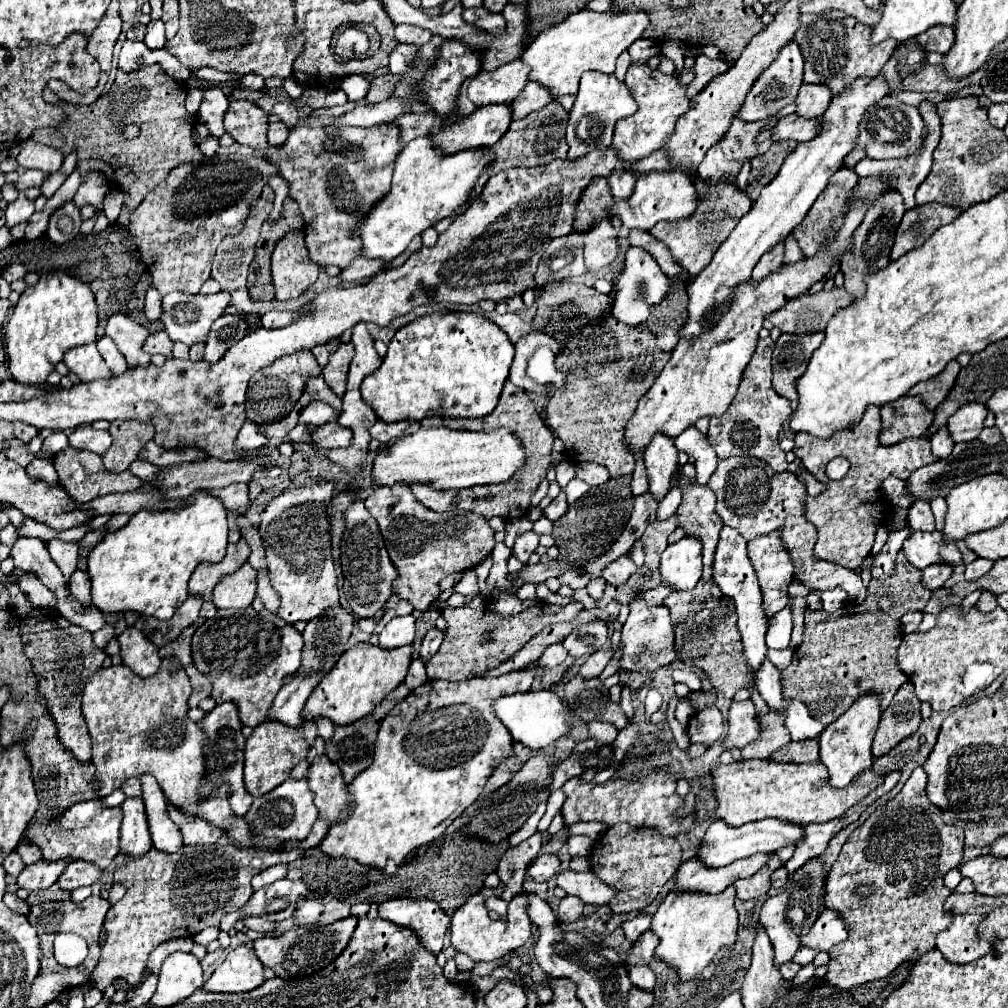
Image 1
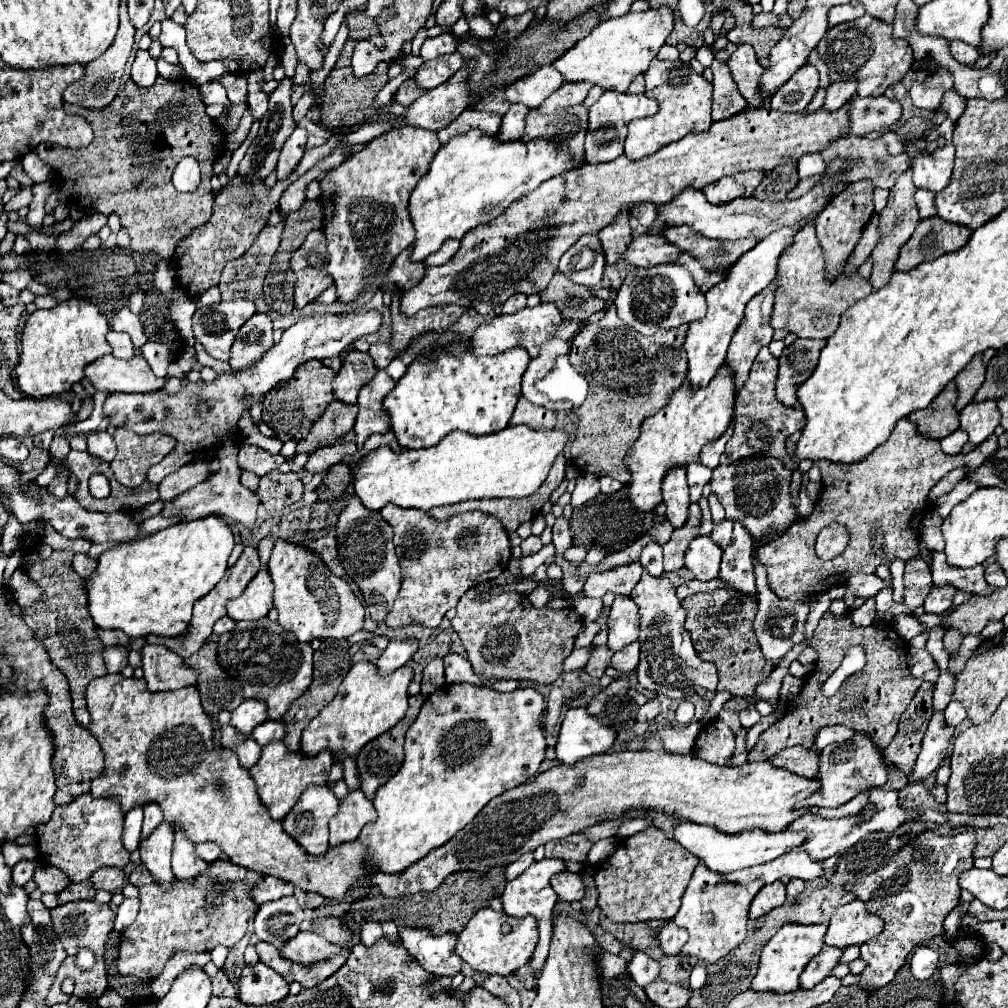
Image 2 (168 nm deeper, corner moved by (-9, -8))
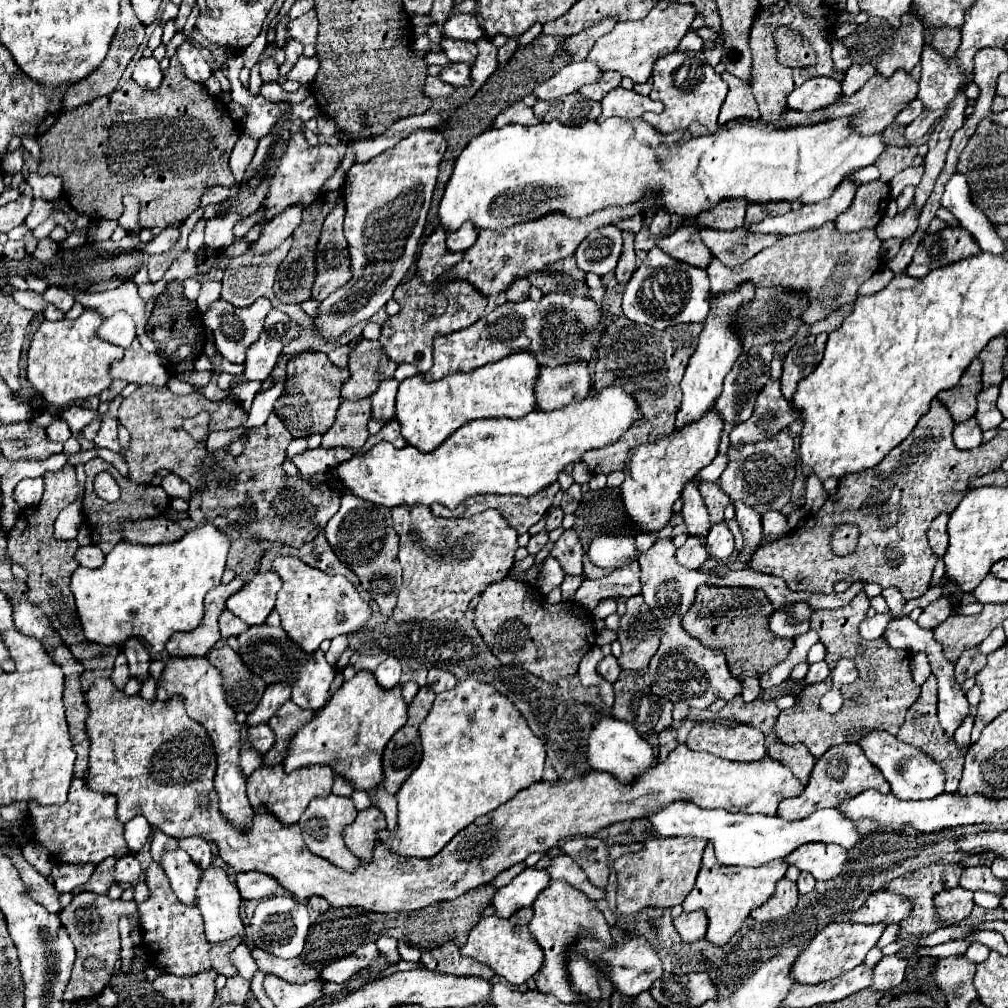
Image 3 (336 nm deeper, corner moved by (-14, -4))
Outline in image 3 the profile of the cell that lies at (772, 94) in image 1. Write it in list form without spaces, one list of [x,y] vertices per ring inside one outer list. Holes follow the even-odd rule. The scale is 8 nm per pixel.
[[[827,76],[809,78],[805,84],[797,86],[789,96],[787,104],[801,112],[813,112],[815,108],[825,108],[841,96],[841,82]]]

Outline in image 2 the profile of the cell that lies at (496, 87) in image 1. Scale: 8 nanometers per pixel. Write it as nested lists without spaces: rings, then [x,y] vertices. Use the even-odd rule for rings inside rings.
[[[542,66],[534,74],[504,88],[510,102],[522,102],[528,108],[538,108],[552,92],[556,92],[566,80],[552,66]]]

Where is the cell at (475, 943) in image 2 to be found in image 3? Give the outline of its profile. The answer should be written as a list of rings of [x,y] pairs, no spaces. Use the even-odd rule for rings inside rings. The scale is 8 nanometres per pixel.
[[[521,908],[511,918],[499,916],[485,916],[477,922],[477,926],[469,932],[467,942],[461,946],[461,954],[469,956],[481,964],[487,964],[497,976],[503,976],[507,982],[521,986],[525,984],[543,964],[543,950],[539,948],[537,940],[529,932],[529,920],[533,916],[533,908]],[[513,926],[521,926],[521,934],[513,932]]]

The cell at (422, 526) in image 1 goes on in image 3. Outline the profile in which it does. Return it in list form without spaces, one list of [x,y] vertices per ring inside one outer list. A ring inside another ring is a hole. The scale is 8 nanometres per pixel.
[[[395,506],[391,508],[393,526],[401,538],[399,562],[403,566],[403,586],[399,590],[399,602],[393,610],[395,622],[419,622],[419,620],[459,620],[469,600],[481,594],[487,584],[503,580],[515,562],[517,532],[507,524],[495,508],[489,508],[471,518],[437,518],[429,506]]]

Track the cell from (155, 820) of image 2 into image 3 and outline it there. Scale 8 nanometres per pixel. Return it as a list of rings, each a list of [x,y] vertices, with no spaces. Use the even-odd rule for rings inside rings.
[[[151,828],[153,830],[153,836],[151,836],[151,856],[153,856],[153,862],[159,862],[159,856],[167,850],[175,850],[177,848],[177,840],[163,834],[159,828]]]

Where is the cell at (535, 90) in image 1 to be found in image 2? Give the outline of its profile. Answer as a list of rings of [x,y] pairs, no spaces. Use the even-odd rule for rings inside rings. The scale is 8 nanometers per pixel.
[[[566,82],[564,86],[560,86],[554,94],[550,94],[542,104],[540,104],[540,112],[542,114],[550,114],[558,108],[570,108],[570,106],[576,106],[576,104],[582,104],[584,98],[588,96],[588,90],[592,88],[592,84],[586,84],[586,82]]]

